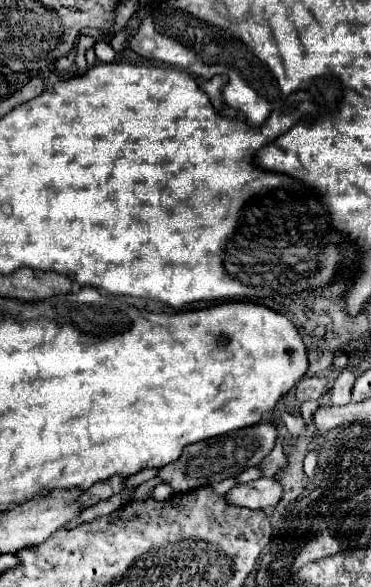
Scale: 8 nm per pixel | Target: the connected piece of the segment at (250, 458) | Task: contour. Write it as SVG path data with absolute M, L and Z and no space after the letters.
M259 421L251 427L237 429L237 431L219 435L219 437L213 437L213 439L205 439L205 441L187 445L183 455L175 463L161 467L159 477L163 477L165 483L169 483L173 487L175 493L189 491L189 489L201 487L201 485L213 485L213 483L219 483L223 479L229 479L229 477L237 477L245 469L257 467L271 453L271 449L275 447L277 435L279 433L277 433L275 423Z

